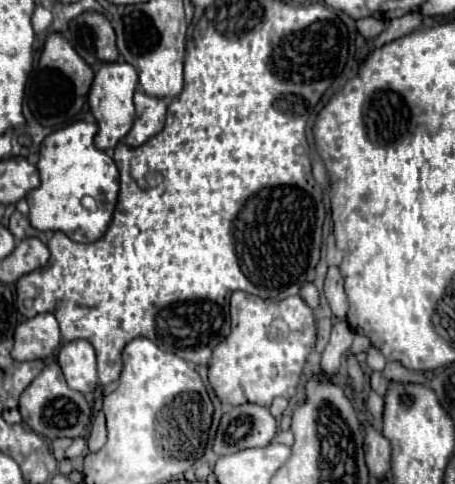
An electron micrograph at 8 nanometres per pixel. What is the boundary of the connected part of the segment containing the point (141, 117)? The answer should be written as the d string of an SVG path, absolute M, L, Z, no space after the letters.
M142 90L134 94L134 106L136 106L136 120L130 132L126 134L128 146L140 146L150 136L158 134L164 128L166 118L166 102L162 98L148 96Z

